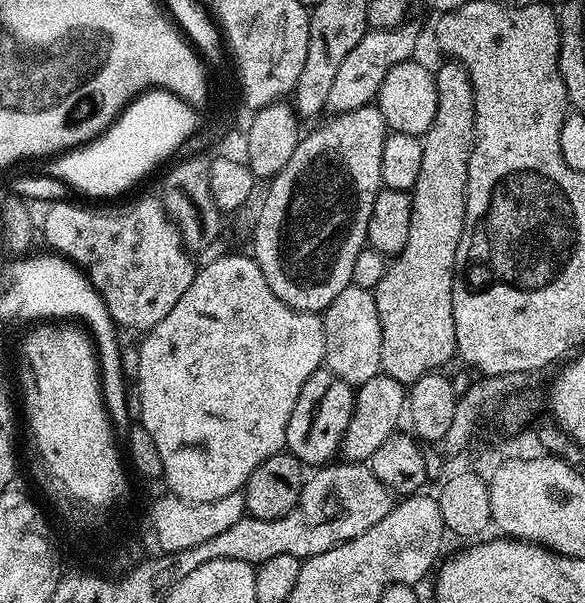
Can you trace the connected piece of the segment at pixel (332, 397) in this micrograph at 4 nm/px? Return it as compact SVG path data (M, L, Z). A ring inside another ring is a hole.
M326 367L314 370L310 379L302 383L302 391L298 391L298 403L294 403L294 411L290 411L290 423L286 423L284 444L287 452L295 456L304 467L323 467L329 464L335 458L332 456L341 452L346 427L350 427L355 406L353 386L338 379L338 375Z

